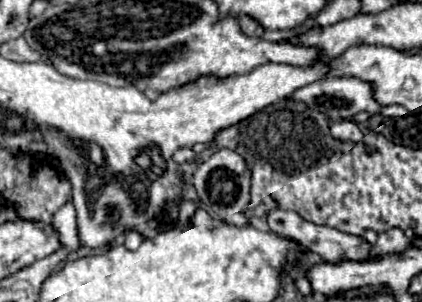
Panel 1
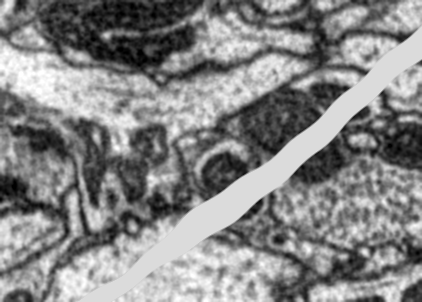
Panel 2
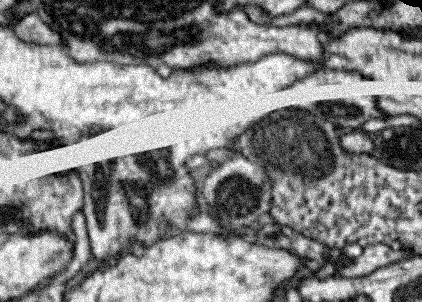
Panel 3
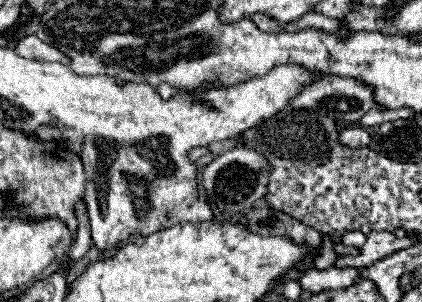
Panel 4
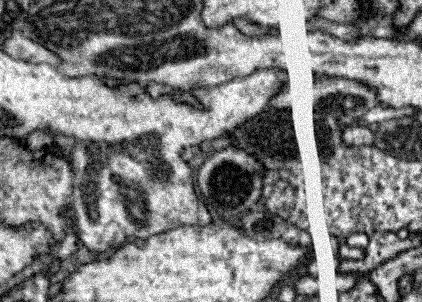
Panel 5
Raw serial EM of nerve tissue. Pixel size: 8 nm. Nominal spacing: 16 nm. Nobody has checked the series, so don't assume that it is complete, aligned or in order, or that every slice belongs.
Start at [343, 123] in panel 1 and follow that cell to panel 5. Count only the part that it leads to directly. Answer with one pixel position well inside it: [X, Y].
[353, 136]

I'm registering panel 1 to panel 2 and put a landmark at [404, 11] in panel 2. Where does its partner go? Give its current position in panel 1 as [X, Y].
[408, 23]

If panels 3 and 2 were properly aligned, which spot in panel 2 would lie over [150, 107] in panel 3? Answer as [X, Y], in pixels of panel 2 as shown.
[148, 116]

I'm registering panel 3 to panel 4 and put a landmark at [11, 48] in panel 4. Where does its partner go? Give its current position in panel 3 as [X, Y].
[13, 28]

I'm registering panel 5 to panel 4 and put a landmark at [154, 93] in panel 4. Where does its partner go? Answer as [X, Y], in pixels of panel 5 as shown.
[143, 91]

